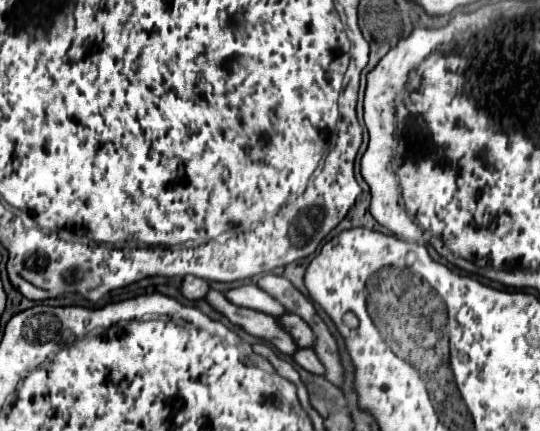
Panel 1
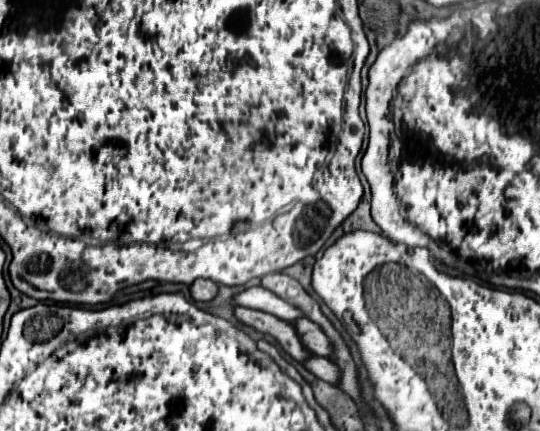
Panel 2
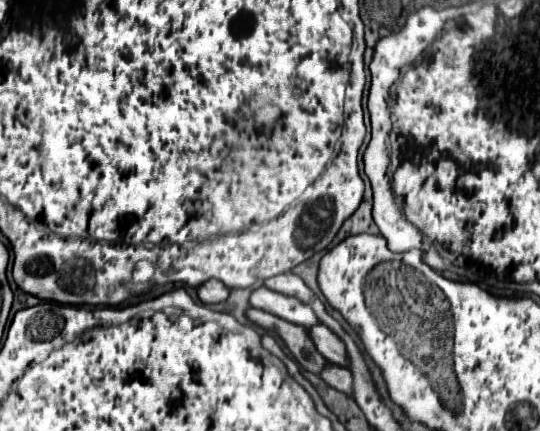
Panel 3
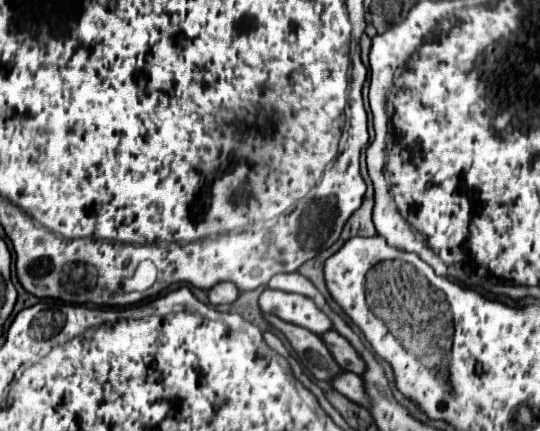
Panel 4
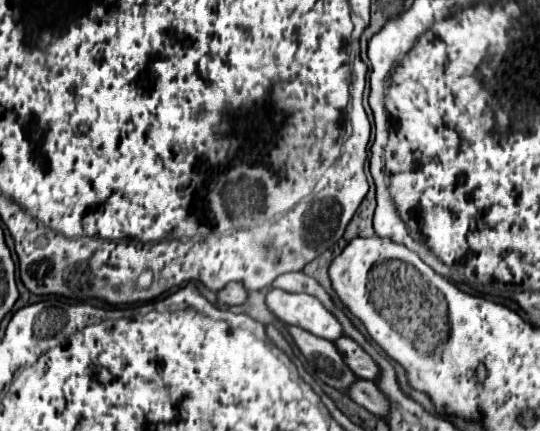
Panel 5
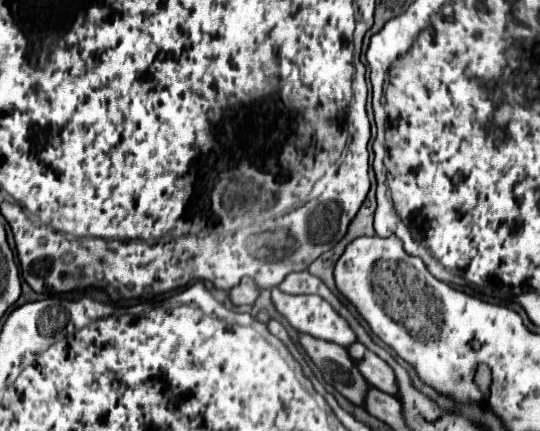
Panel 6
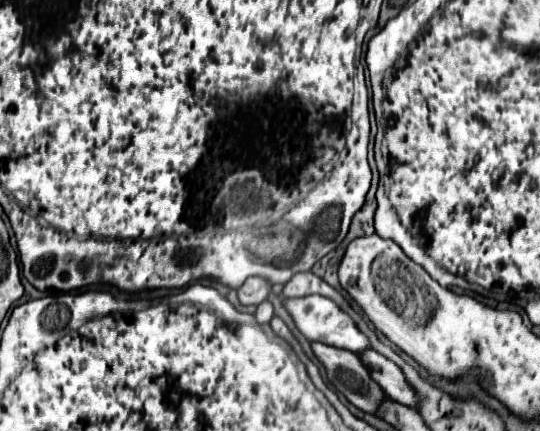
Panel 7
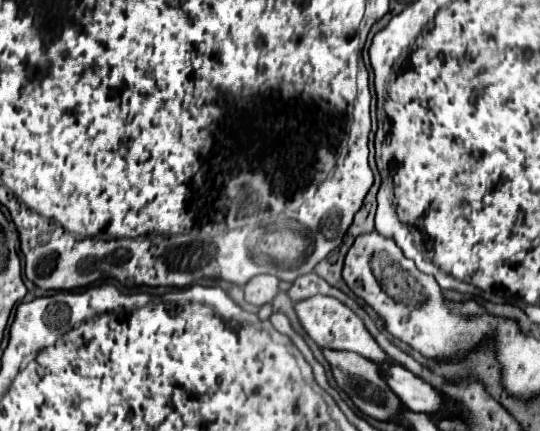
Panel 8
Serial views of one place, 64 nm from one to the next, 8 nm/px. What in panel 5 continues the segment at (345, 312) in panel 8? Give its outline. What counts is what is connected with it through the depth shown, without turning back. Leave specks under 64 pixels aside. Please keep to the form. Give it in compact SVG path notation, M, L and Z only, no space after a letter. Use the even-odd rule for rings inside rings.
M270 290L266 294L266 308L276 314L278 320L284 324L300 326L314 336L334 340L336 336L344 336L338 320L316 300L308 294L290 294L284 290Z

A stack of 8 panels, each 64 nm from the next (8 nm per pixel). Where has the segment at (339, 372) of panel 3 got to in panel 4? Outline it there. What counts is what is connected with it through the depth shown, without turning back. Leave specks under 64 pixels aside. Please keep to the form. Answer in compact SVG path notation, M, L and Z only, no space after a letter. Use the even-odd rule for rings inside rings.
M340 372L330 382L340 394L348 396L352 402L358 402L362 406L368 406L368 400L364 400L364 384L360 384L360 376L352 372Z

